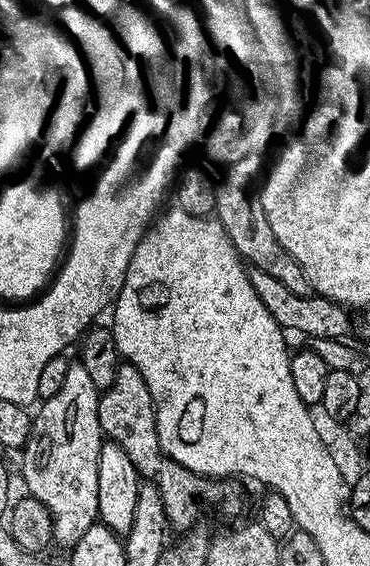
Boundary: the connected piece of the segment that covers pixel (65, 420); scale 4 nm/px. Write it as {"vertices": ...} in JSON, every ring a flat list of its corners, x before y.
{"vertices":[[72,362,69,374,61,390,38,405,39,413,34,413,31,422,31,436,21,449,23,455,23,480,27,483,26,491,36,496,49,510,53,522,53,540,56,545,64,544,67,550,74,548,75,543,99,520,97,506,97,458,101,446,105,443,103,427,99,425,99,397,101,389,93,386,85,366]]}

